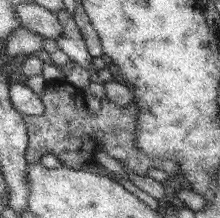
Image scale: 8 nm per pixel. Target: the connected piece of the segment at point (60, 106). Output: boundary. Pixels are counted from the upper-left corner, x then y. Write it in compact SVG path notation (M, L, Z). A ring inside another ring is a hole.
M58 77L48 80L41 100L45 105L45 112L38 117L24 118L29 139L25 153L27 163L41 163L42 155L52 153L63 166L89 170L94 164L96 153L104 151L111 158L125 164L128 170L132 169L136 175L146 176L149 169L160 169L168 176L178 174L178 164L174 160L150 158L136 146L136 104L117 106L105 98L101 112L90 113L82 99L82 93L78 93L78 89L70 83L58 83ZM74 95L78 97L78 103L74 101Z

